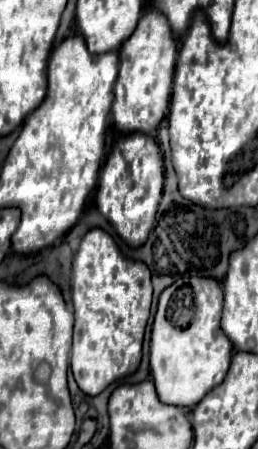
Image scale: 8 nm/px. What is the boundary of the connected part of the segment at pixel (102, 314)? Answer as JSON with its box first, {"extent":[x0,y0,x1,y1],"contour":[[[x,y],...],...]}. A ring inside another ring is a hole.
{"extent":[71,229,153,397],"contour":[[[91,229],[73,259],[71,289],[75,307],[71,371],[79,389],[95,397],[113,381],[137,371],[153,285],[145,265],[125,259],[113,237],[103,229]]]}

